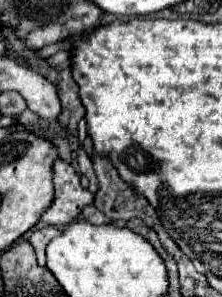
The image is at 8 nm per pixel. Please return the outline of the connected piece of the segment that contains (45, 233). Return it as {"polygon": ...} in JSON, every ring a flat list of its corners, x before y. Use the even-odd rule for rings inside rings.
{"polygon":[[44,226,44,228,40,228,40,230,34,230,32,234,30,234,30,244,34,246,34,250,36,250,36,258,38,258,38,264,40,266,44,266,46,264,46,254,44,254,44,250,46,250,46,244,54,238,54,236,58,236,62,230,60,228,56,228,56,226]]}

